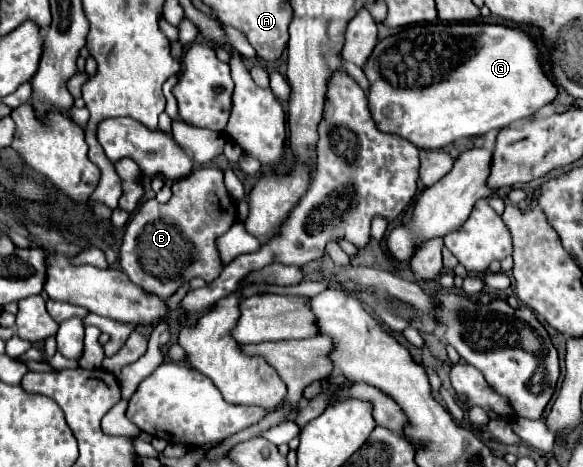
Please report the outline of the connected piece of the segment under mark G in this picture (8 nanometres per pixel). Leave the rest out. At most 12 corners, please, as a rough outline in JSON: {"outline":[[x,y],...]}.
{"outline":[[414,24],[362,70],[376,128],[422,150],[558,90],[532,38]]}

